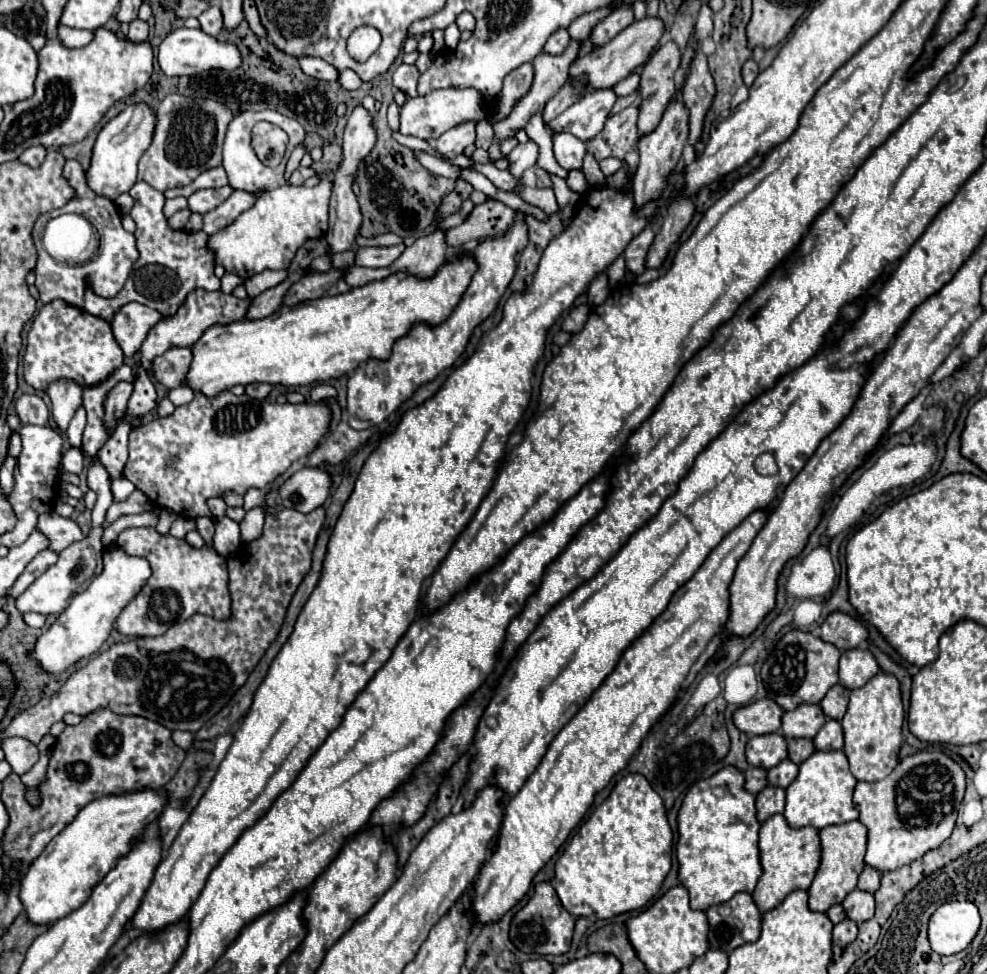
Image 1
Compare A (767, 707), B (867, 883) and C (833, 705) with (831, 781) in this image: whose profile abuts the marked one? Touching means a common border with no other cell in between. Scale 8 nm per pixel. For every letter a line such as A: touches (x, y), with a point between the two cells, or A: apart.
A: apart
B: apart
C: apart

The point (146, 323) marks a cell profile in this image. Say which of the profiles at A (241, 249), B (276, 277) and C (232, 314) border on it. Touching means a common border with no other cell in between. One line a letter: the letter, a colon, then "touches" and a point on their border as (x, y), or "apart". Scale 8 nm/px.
A: apart
B: apart
C: touches (148, 333)

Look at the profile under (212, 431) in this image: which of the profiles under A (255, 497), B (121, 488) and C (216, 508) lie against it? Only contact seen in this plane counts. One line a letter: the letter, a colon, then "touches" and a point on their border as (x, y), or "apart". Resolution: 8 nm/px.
A: touches (254, 487)
B: touches (130, 481)
C: touches (208, 505)

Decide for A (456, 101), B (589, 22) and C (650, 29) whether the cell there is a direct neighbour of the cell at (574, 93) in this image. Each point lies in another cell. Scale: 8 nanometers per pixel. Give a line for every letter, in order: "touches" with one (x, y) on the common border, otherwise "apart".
A: apart
B: apart
C: touches (587, 77)

